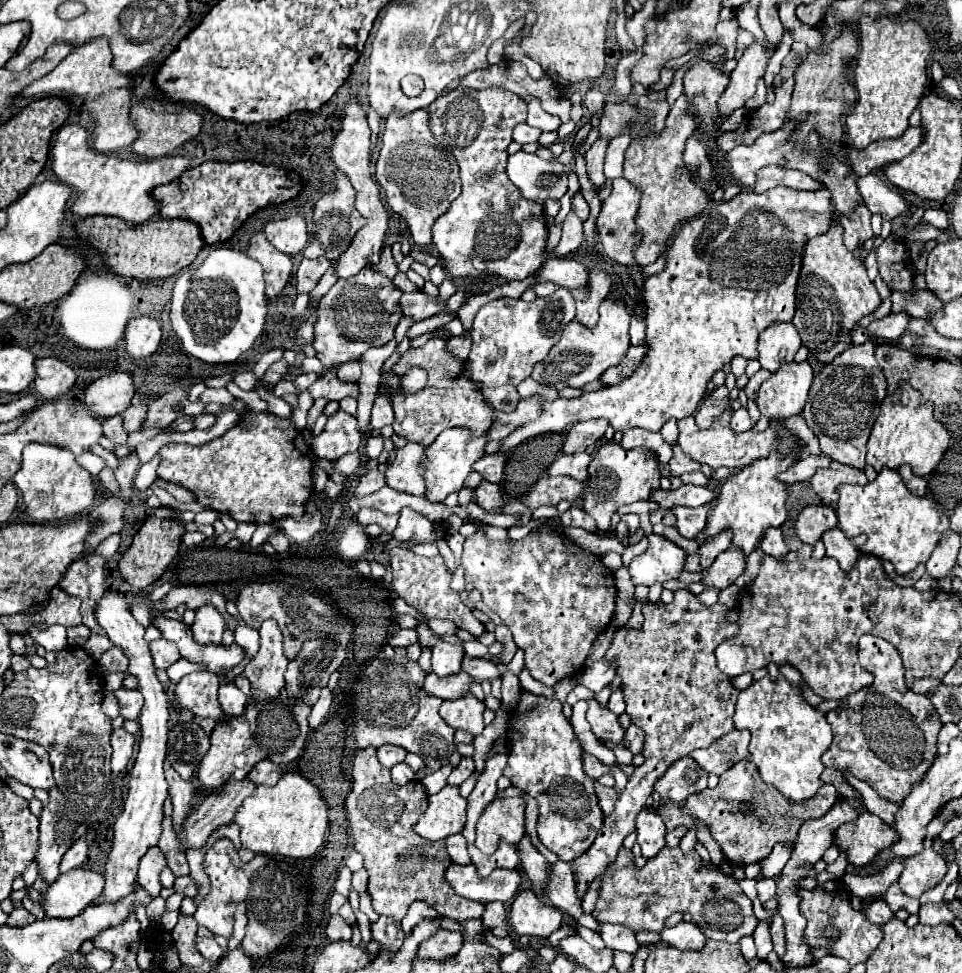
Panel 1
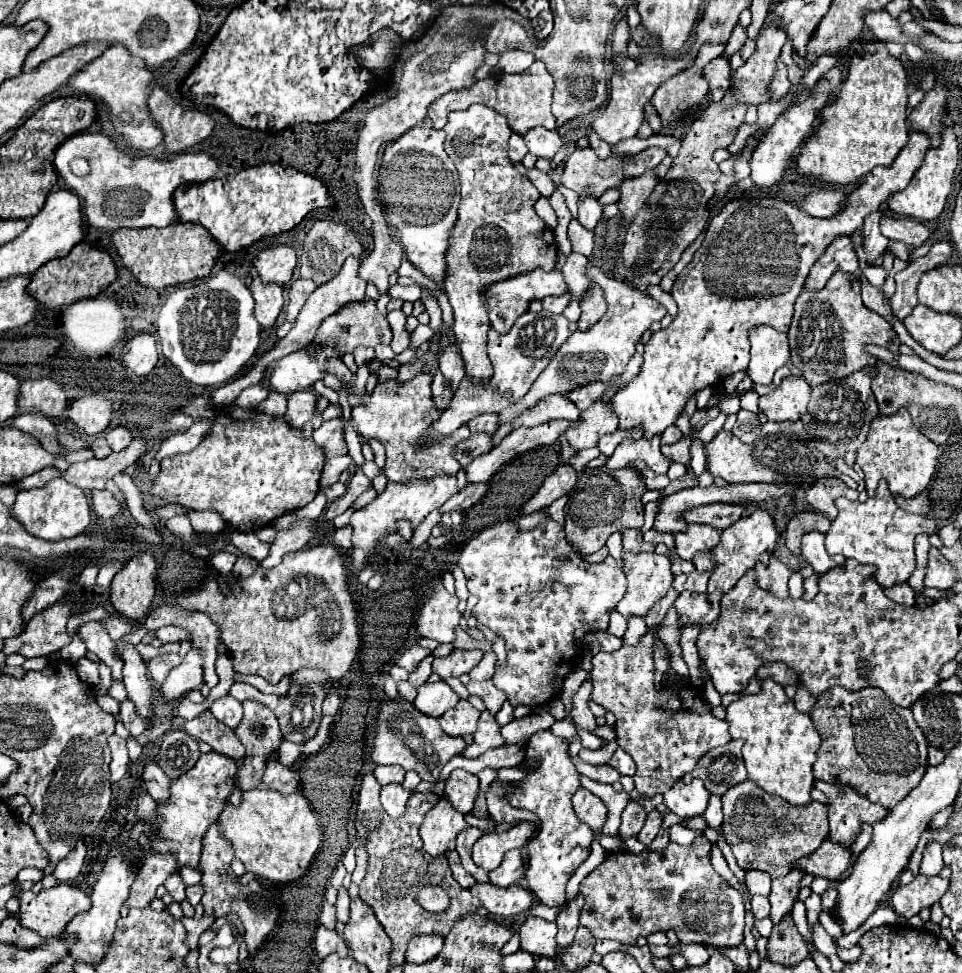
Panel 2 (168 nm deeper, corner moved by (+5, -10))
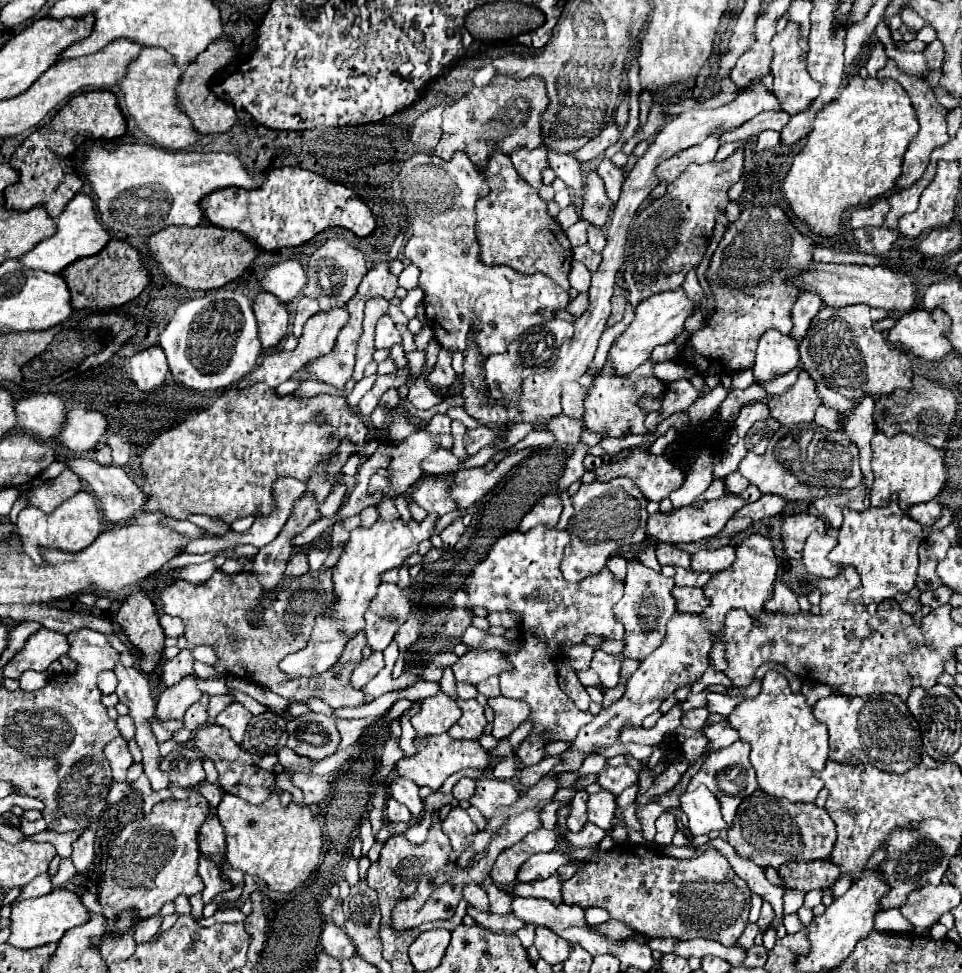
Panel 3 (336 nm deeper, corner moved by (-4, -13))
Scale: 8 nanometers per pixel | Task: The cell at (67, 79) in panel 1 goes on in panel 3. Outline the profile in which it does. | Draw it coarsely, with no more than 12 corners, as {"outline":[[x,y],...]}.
{"outline":[[142,48],[120,88],[138,128],[166,150],[204,140],[176,102],[180,68]]}

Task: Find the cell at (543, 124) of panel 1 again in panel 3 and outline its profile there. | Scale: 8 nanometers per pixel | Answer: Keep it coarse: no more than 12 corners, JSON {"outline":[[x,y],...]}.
{"outline":[[548,152],[550,168],[580,198],[584,176],[572,154]]}

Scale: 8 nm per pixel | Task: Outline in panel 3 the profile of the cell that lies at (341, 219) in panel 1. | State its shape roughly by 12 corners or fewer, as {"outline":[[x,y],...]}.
{"outline":[[332,238],[310,256],[304,294],[344,308],[366,272],[362,252]]}

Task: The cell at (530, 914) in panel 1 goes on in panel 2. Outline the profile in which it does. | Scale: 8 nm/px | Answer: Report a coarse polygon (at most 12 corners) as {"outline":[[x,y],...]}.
{"outline":[[527,917],[519,927],[521,949],[555,955],[557,925]]}

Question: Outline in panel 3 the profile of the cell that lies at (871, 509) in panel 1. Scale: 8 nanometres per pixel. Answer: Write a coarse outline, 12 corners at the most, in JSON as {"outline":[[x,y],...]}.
{"outline":[[896,496],[846,508],[840,570],[856,568],[870,614],[916,582],[924,530]]}

